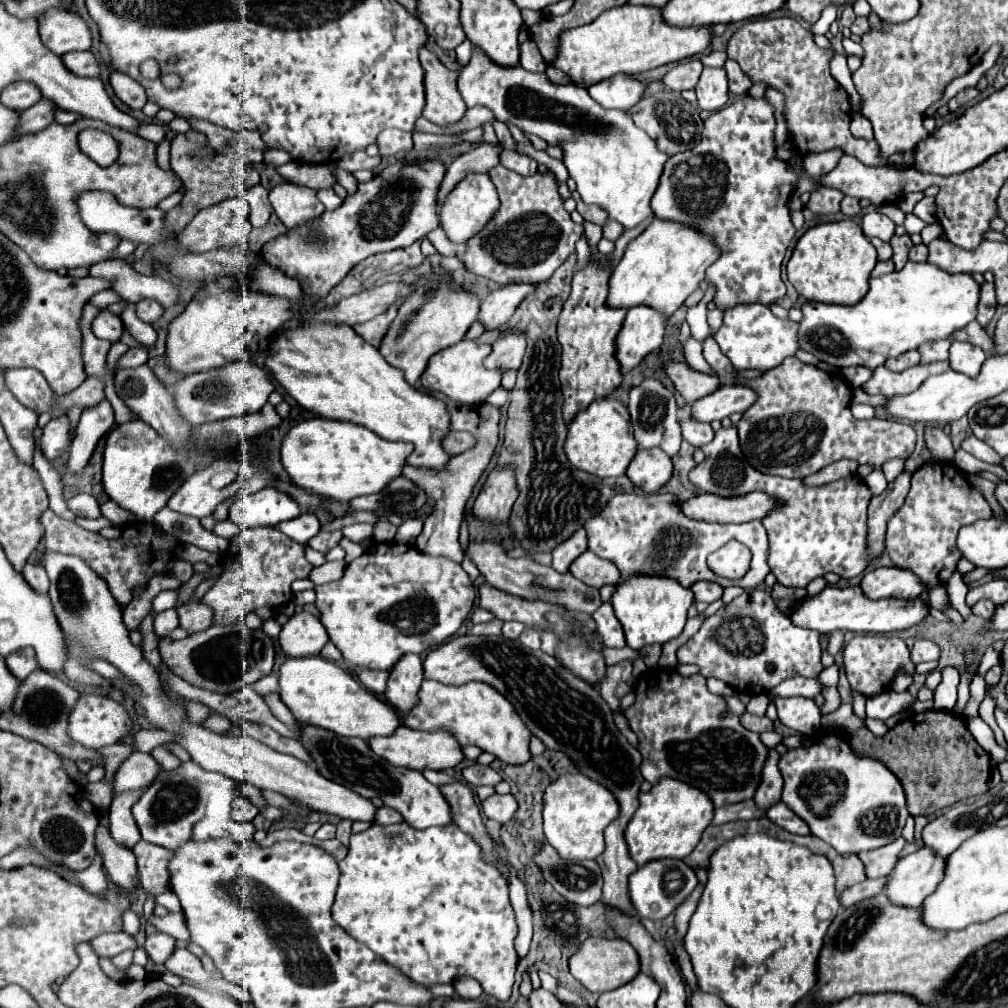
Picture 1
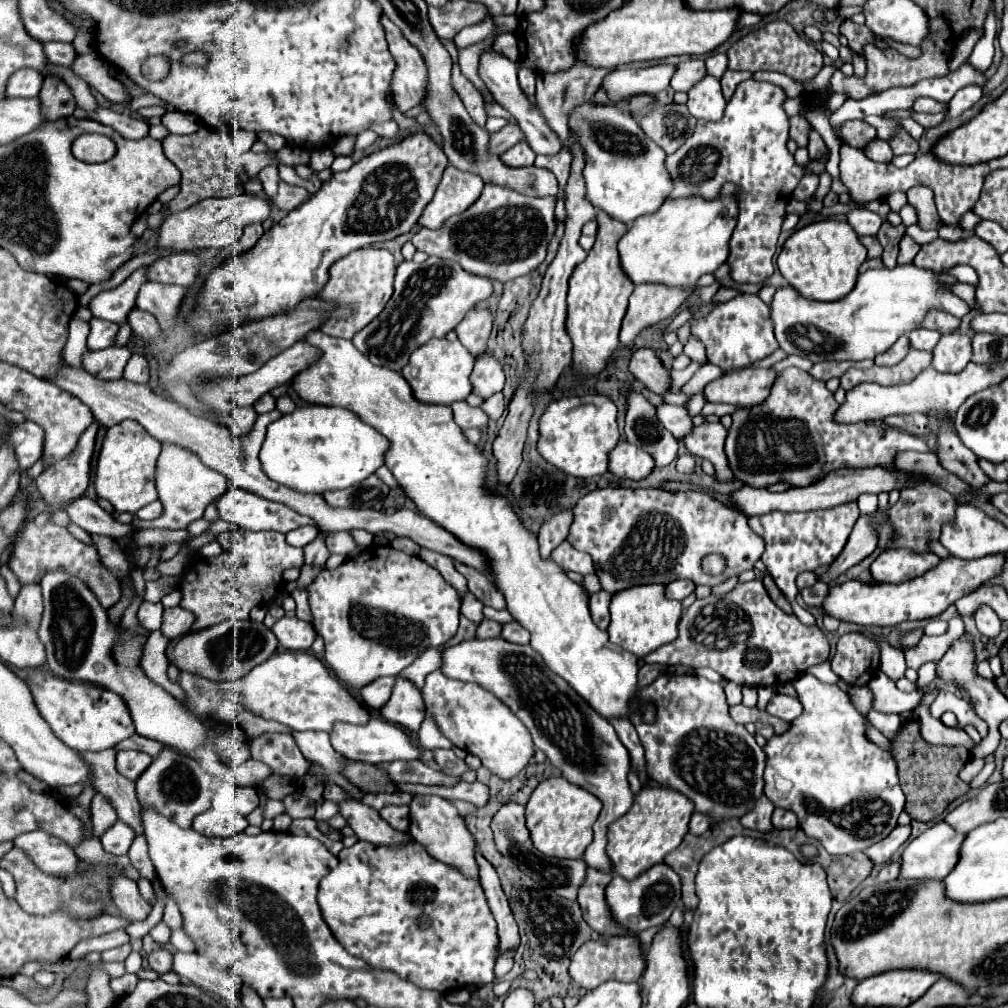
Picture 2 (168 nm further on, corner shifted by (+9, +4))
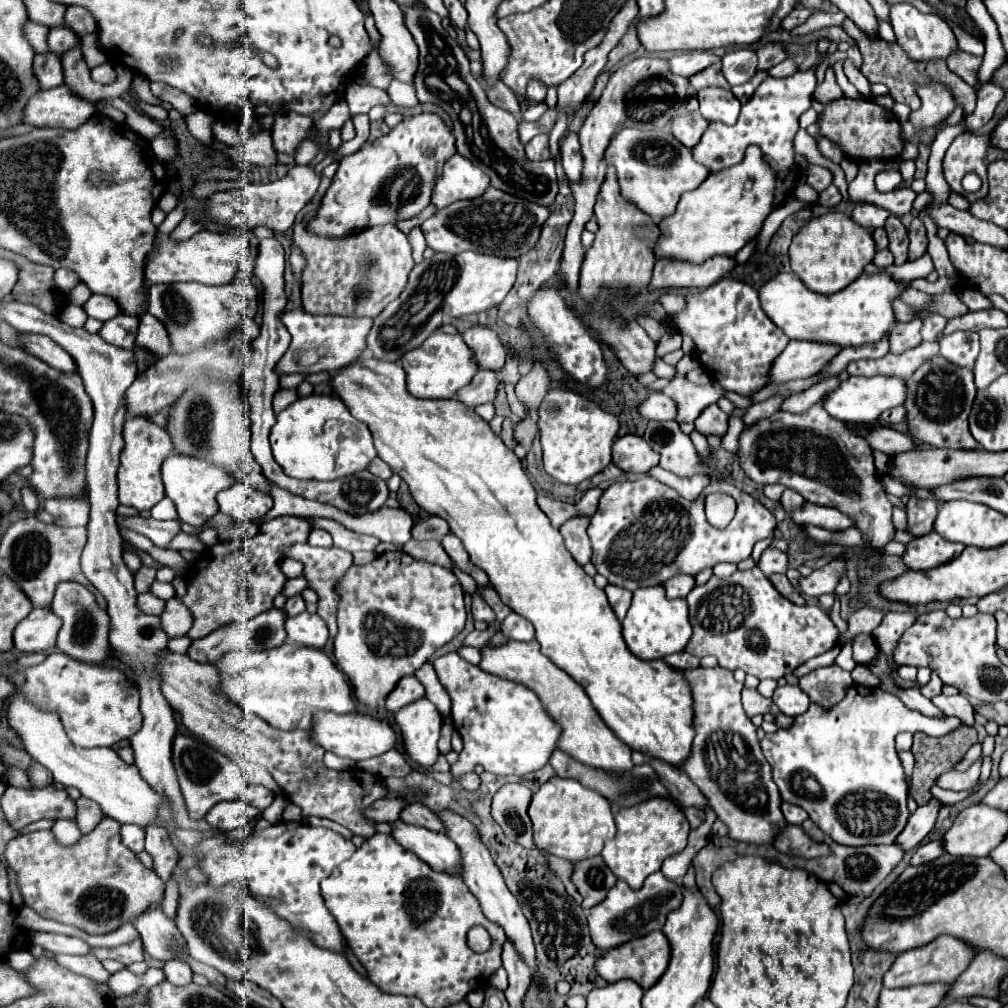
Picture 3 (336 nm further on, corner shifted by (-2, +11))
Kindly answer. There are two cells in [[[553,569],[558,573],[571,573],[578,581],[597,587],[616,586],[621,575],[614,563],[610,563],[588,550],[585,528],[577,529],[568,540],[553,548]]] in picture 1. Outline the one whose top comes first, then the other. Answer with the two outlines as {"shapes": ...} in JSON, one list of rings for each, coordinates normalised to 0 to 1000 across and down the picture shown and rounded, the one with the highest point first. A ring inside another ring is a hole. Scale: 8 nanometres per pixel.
{"shapes":[[[[577,523],[567,529],[563,536],[549,544],[549,564],[552,564],[554,568],[563,568],[568,557],[572,556],[572,553],[575,553],[580,547],[583,547],[583,537],[580,524]]],[[[584,546],[578,548],[575,553],[572,553],[572,556],[568,557],[564,563],[564,568],[573,576],[578,576],[581,580],[592,582],[592,584],[599,580],[611,581],[616,572],[609,559],[593,553]]]]}

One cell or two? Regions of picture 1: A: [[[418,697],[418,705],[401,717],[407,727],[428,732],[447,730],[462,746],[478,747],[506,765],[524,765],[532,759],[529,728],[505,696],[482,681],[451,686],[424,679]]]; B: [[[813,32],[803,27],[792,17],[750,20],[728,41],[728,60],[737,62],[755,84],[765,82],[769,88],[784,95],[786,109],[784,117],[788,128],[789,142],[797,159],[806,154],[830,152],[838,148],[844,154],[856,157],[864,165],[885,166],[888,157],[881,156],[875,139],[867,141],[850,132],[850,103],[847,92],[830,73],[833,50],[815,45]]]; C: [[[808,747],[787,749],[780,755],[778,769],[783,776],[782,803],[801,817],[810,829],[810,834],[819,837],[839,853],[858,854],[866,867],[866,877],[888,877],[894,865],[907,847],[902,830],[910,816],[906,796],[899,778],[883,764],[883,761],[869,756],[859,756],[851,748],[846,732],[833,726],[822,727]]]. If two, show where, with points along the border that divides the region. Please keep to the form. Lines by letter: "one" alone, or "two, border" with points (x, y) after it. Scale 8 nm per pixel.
A: one
B: one
C: two, border (902, 836), (882, 846), (863, 850), (858, 854)

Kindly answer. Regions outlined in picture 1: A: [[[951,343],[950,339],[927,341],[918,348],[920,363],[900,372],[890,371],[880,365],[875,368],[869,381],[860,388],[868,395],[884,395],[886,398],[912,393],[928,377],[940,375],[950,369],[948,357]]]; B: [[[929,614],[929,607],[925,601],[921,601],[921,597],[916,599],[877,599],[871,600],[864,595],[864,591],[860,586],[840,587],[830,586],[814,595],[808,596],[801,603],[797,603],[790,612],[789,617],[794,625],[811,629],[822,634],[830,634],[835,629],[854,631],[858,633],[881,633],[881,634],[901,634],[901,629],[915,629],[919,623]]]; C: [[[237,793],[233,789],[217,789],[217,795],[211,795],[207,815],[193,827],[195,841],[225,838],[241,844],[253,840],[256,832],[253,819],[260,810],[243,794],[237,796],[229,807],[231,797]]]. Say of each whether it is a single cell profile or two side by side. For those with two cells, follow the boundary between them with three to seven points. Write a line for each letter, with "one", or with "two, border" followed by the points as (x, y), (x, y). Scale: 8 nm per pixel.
A: two, border (947, 360), (932, 360), (927, 363), (920, 362)
B: one
C: two, border (232, 807), (231, 816), (235, 820), (252, 822)

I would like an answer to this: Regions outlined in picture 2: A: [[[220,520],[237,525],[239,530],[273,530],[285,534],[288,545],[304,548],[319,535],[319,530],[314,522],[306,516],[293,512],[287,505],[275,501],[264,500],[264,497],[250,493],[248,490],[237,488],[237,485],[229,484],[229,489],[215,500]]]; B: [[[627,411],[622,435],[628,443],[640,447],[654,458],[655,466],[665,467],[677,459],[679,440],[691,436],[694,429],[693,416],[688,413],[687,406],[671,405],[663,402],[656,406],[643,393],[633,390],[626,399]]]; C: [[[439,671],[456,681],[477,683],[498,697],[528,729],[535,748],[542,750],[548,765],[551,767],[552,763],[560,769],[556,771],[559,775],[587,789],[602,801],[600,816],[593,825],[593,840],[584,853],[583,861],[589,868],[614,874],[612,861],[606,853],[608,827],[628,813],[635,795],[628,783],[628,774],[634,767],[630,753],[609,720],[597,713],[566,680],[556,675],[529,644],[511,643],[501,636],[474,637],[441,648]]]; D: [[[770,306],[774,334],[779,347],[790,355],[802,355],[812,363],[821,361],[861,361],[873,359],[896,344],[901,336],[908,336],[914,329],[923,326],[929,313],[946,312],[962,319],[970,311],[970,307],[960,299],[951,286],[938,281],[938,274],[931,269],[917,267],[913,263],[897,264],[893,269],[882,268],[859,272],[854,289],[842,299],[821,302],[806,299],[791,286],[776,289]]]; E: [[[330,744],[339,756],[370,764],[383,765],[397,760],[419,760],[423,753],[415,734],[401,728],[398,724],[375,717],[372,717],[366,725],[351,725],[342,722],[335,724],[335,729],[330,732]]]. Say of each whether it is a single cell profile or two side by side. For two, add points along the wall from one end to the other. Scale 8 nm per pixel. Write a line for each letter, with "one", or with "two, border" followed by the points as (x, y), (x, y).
A: two, border (313, 524), (297, 526), (284, 533)
B: two, border (657, 406), (656, 411), (660, 422), (678, 440)
C: one
D: one
E: one

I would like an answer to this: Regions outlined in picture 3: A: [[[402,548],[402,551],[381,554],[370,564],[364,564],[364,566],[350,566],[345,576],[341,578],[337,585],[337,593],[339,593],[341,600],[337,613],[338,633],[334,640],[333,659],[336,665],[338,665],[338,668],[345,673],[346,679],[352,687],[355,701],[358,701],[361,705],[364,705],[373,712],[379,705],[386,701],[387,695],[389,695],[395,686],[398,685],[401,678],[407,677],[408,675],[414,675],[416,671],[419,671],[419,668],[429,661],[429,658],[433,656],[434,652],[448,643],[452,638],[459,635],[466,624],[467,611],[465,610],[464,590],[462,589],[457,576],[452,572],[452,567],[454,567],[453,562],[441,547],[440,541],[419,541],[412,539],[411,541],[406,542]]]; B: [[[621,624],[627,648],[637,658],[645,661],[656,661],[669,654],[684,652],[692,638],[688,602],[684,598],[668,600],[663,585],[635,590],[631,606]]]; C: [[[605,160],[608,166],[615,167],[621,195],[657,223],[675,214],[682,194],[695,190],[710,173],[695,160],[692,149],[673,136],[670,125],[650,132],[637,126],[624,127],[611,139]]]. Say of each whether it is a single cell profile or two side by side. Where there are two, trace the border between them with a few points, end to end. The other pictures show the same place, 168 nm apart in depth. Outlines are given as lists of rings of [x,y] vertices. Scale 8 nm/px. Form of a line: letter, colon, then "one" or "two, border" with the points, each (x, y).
A: two, border (402, 551), (416, 559), (437, 563), (451, 570)
B: one
C: one

